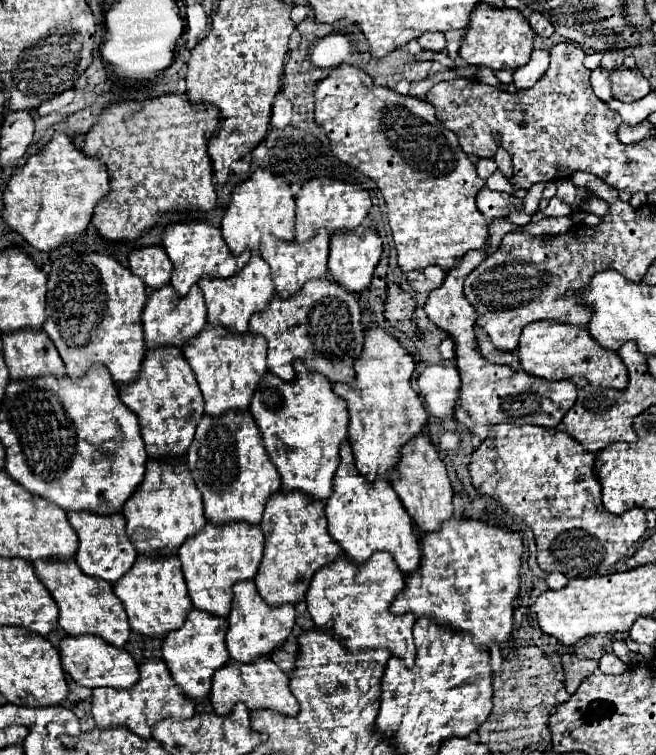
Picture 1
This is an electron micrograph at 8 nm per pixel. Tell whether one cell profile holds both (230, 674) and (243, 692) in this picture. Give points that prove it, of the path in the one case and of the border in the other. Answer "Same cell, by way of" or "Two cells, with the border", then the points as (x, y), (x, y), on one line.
Same cell, by way of (237, 683)

